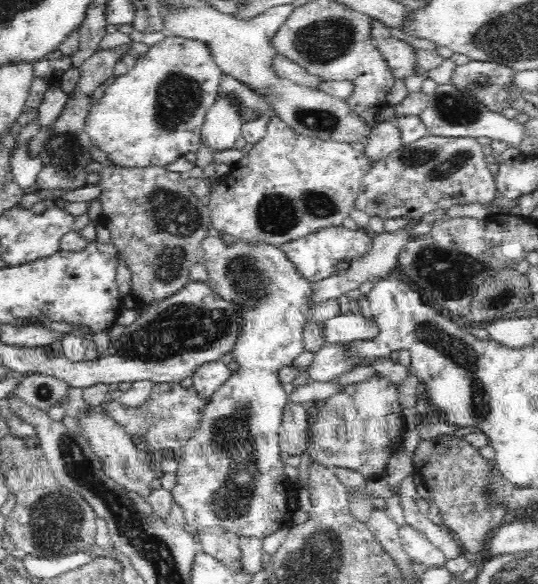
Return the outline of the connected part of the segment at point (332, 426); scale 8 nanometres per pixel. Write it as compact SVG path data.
M375 374L345 386L324 400L323 406L318 407L316 419L306 430L309 438L306 447L311 460L328 468L355 470L367 479L381 477L393 452L404 440L397 389L395 383Z

